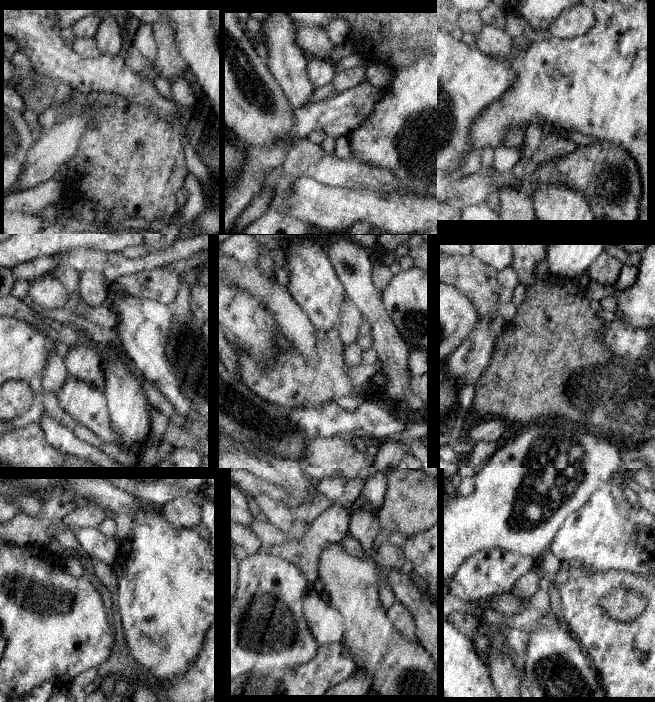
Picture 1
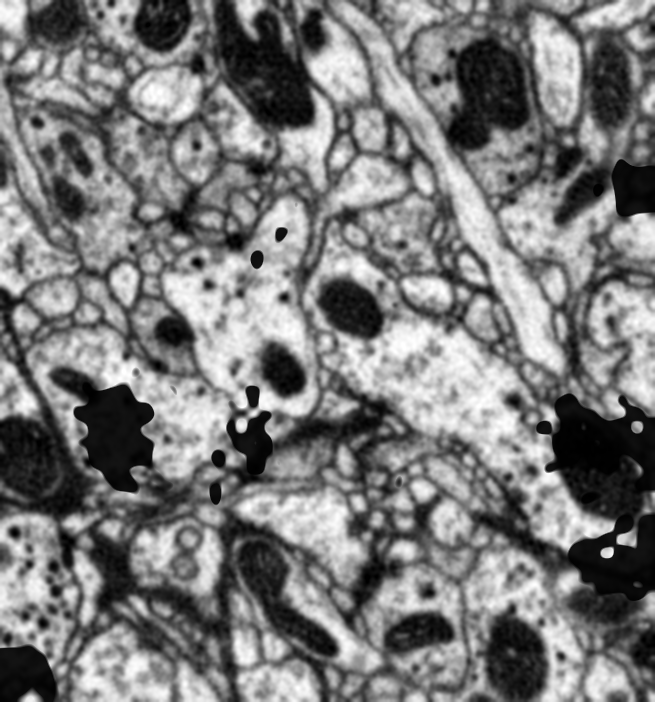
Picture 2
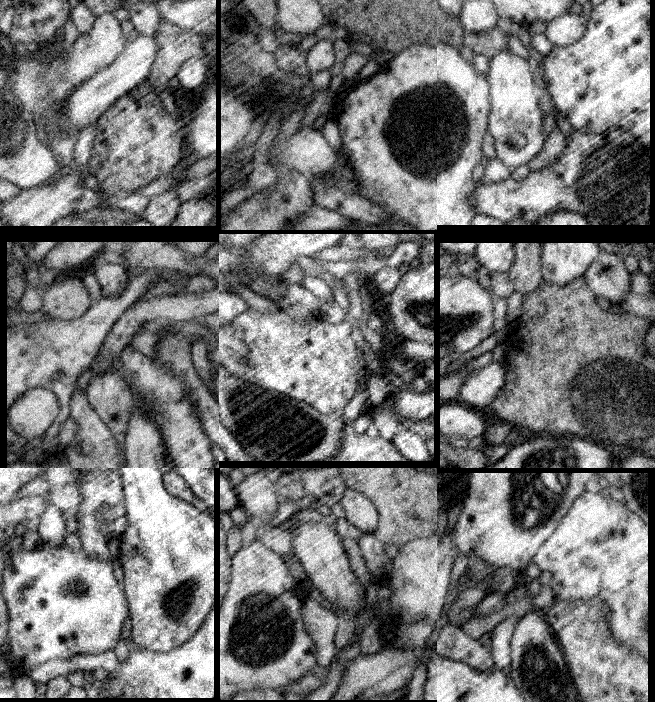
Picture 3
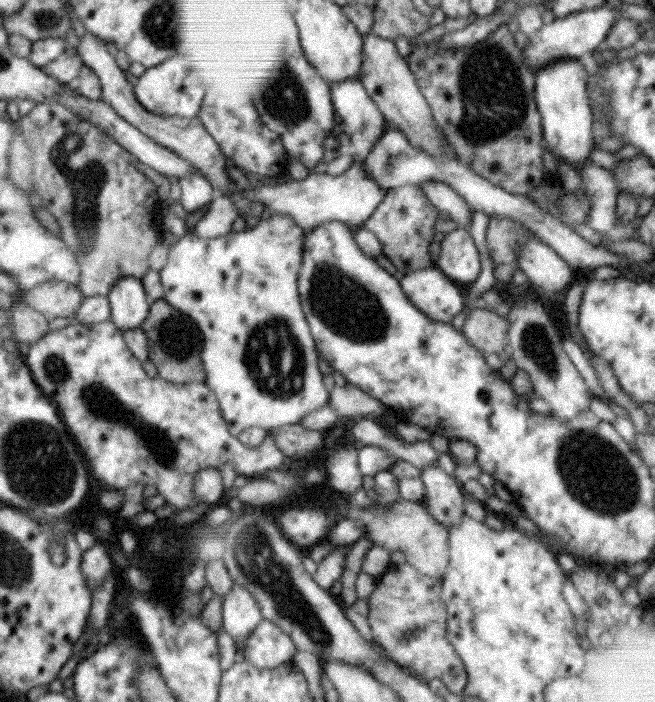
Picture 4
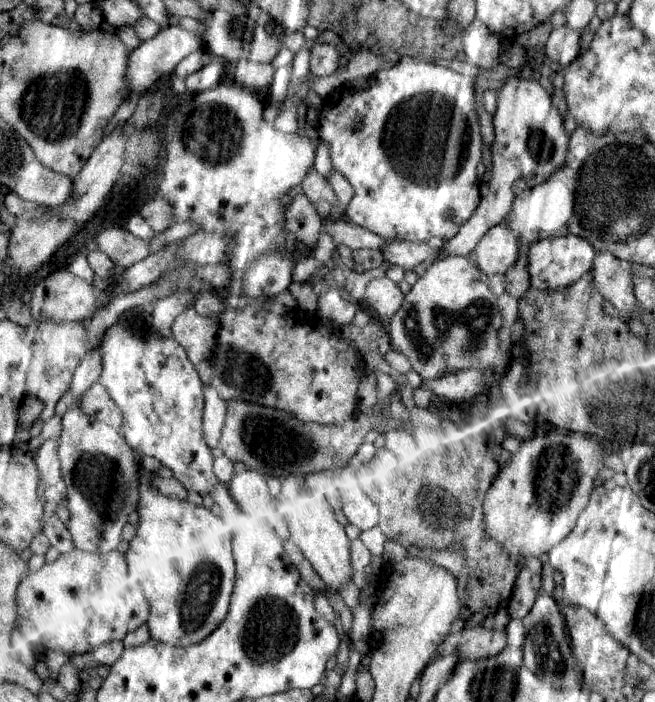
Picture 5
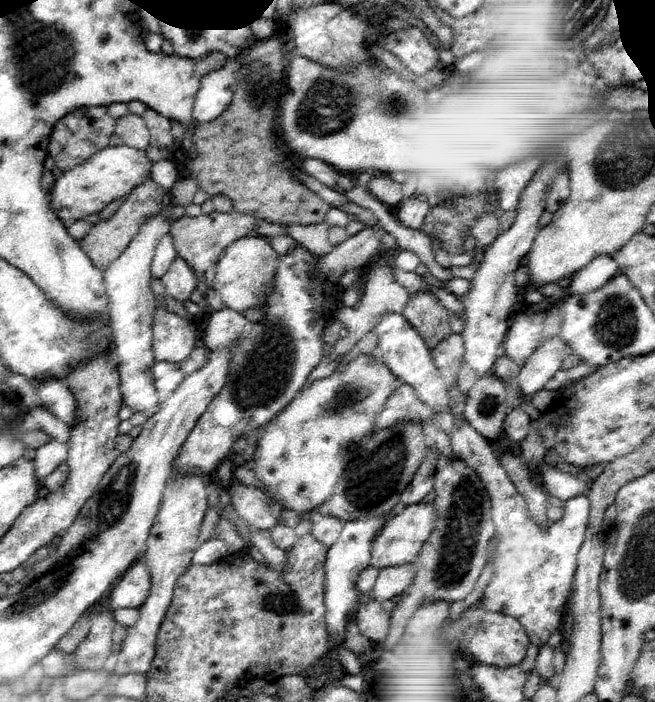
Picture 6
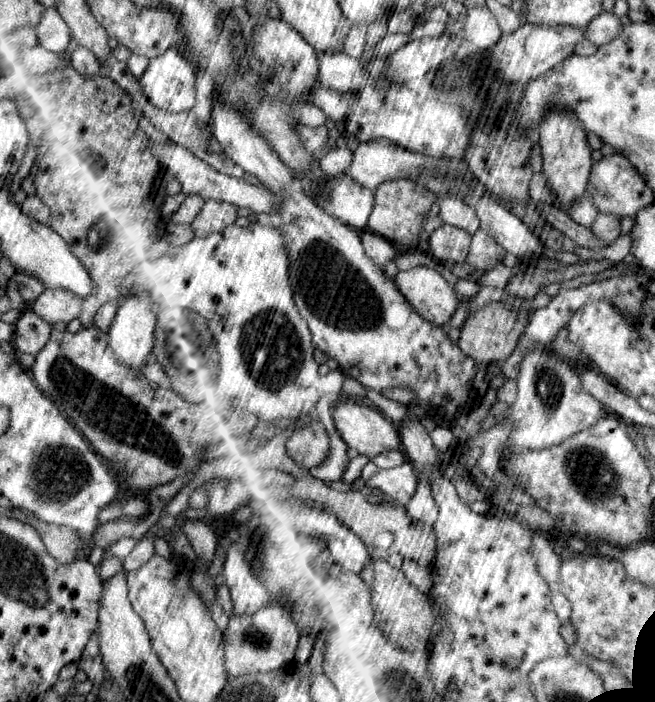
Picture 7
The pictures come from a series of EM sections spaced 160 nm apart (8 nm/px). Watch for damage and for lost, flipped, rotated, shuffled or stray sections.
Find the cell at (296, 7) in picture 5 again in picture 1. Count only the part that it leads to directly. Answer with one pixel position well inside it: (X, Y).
(315, 42)

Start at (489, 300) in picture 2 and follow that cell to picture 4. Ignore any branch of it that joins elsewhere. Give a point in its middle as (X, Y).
(488, 331)

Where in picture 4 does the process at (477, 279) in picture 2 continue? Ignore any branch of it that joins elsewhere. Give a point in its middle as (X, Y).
(459, 260)

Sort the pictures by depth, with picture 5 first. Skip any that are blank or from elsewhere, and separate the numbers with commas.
5, 3, 1, 6, 7, 4, 2

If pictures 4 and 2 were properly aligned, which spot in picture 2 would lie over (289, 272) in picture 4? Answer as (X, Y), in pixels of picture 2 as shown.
(289, 272)

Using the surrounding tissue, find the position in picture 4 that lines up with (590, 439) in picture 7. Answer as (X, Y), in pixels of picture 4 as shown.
(593, 444)

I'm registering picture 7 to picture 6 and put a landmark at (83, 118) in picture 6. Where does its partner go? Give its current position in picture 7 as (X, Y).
(629, 200)

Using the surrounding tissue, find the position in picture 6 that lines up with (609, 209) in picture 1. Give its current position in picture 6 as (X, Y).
(106, 125)

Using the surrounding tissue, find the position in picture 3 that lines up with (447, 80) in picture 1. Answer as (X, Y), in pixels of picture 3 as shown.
(449, 86)

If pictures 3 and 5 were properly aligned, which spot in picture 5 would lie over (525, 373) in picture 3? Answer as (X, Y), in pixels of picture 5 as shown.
(518, 367)

